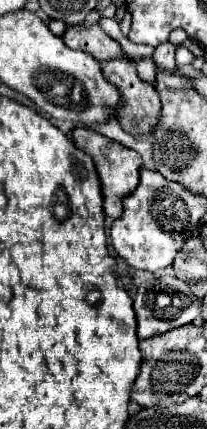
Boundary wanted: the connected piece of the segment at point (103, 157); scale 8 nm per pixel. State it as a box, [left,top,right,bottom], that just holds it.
[73,128,141,218]

